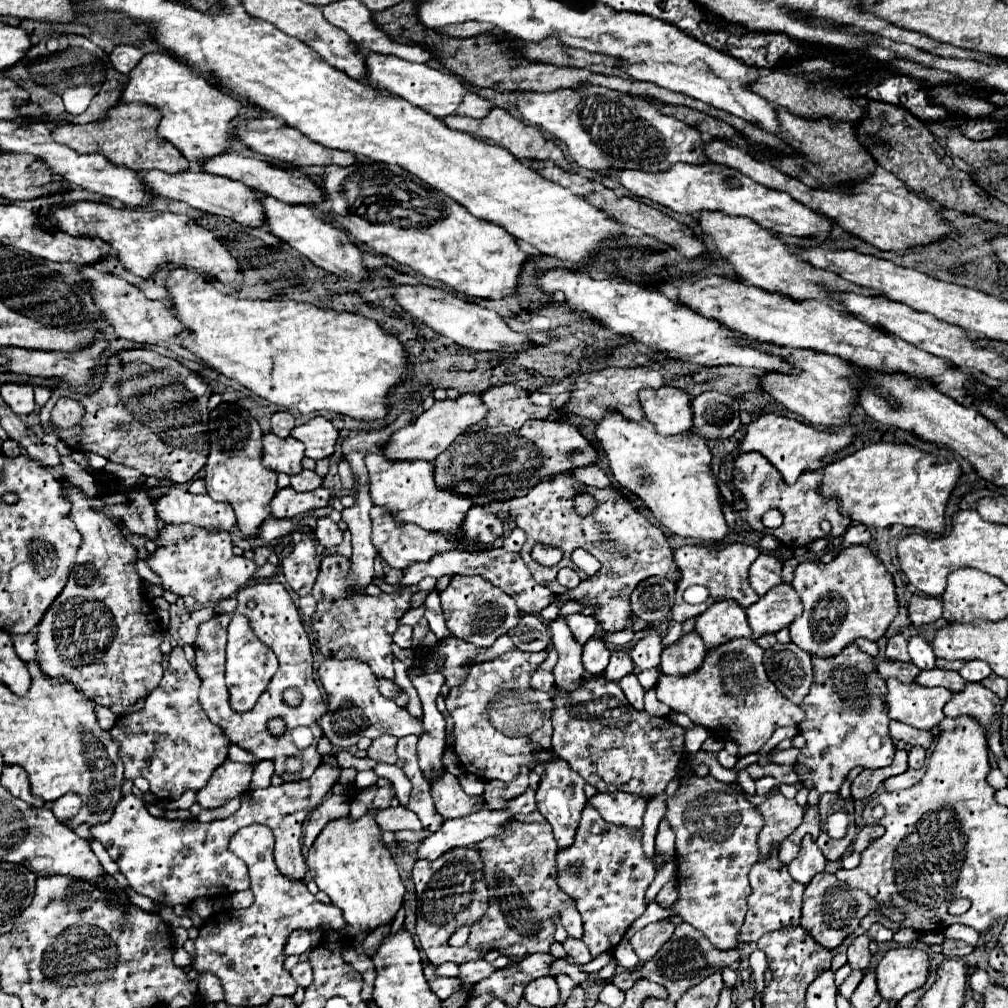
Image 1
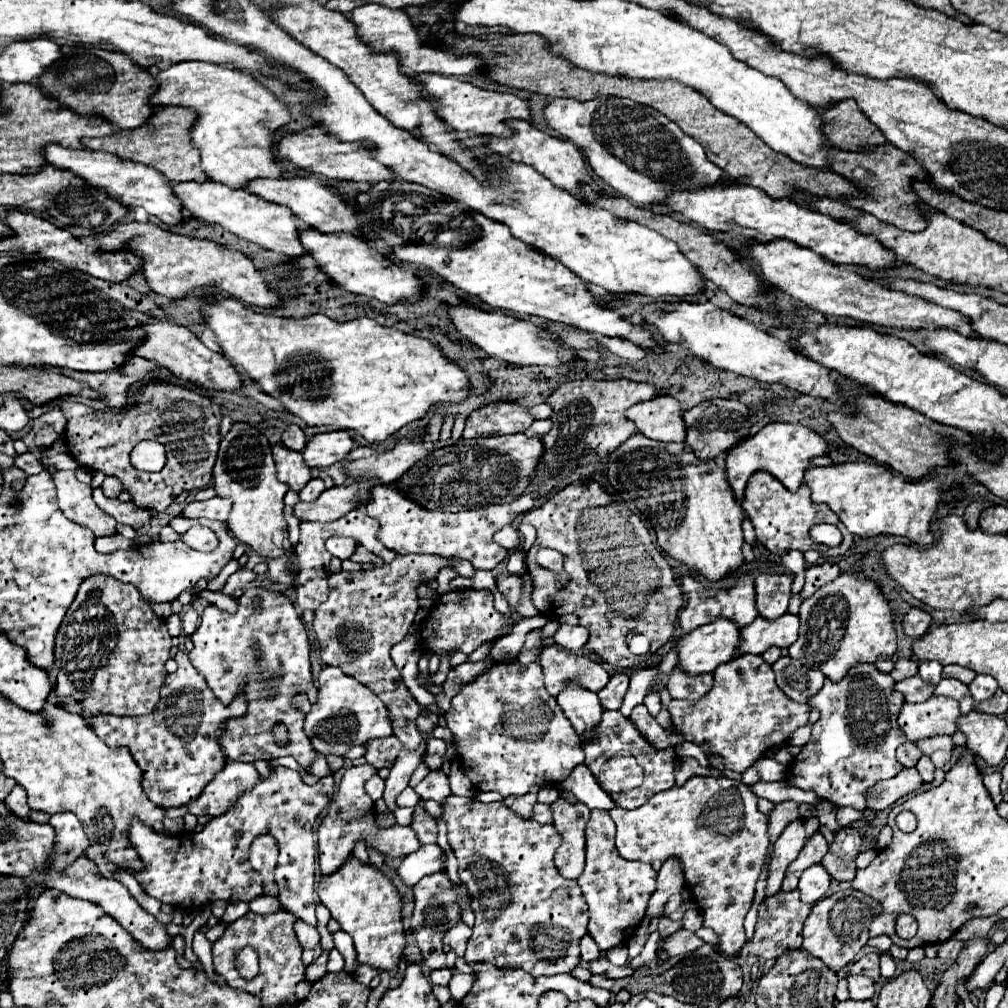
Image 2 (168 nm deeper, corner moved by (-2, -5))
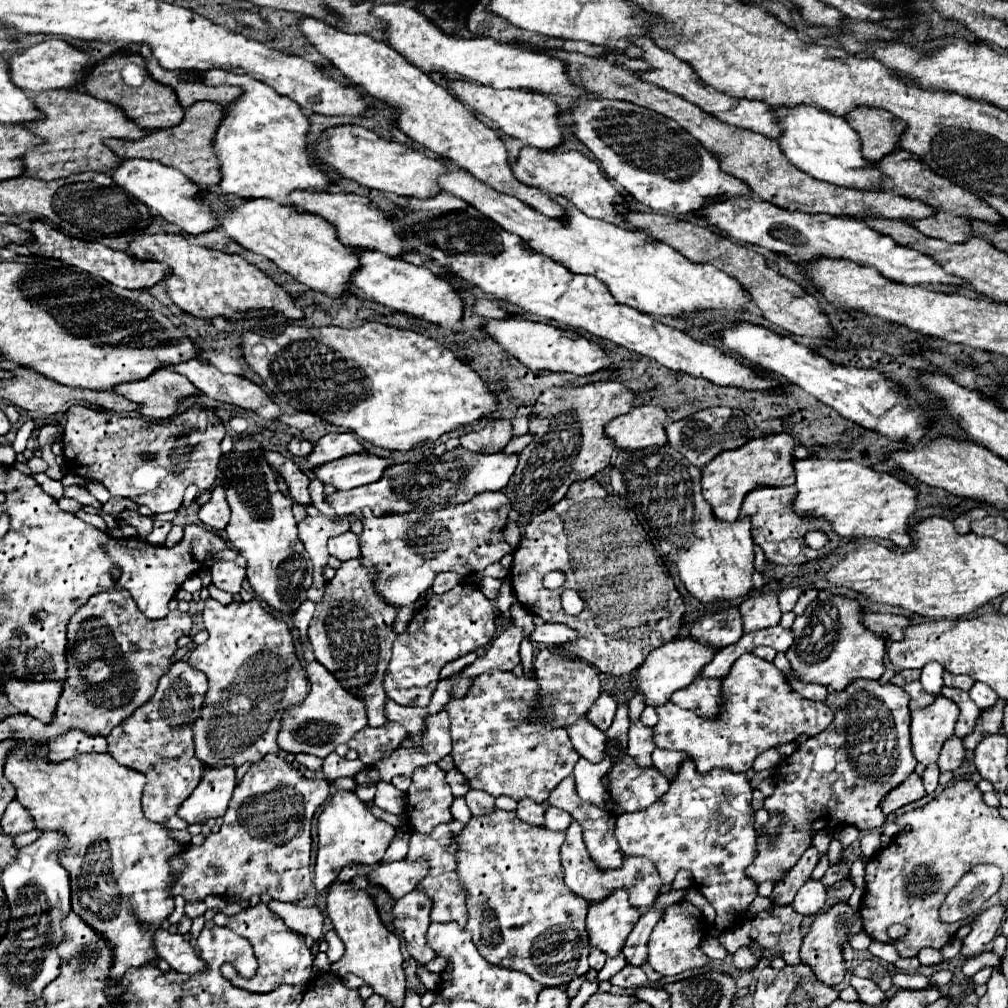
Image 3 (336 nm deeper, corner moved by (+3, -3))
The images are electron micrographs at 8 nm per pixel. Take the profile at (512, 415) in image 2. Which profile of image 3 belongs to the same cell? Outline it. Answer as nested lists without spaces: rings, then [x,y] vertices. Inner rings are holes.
[[[491,419],[481,431],[461,435],[461,445],[469,451],[489,453],[501,451],[513,437],[513,425],[509,419]]]

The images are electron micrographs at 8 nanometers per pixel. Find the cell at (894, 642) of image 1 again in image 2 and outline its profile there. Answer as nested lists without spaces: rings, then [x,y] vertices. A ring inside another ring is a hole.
[[[900,659],[900,661],[896,661],[896,667],[890,675],[894,681],[904,681],[908,677],[914,677],[914,675],[918,675],[918,663],[912,659]]]

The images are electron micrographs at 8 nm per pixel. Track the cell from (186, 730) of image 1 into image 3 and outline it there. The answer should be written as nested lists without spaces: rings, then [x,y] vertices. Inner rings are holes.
[[[183,659],[175,661],[159,679],[155,695],[105,737],[109,753],[117,763],[133,767],[147,777],[143,789],[143,811],[147,819],[171,829],[187,829],[187,821],[179,819],[177,809],[197,787],[205,771],[203,763],[195,759],[193,745],[193,723],[199,717],[205,693],[207,677],[203,671]]]

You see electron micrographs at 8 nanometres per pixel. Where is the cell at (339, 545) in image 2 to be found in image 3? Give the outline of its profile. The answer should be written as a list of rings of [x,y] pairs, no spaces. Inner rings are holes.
[[[351,531],[337,535],[337,537],[331,537],[329,539],[329,555],[337,557],[339,561],[349,561],[349,559],[359,557],[361,555],[359,537],[353,535]]]

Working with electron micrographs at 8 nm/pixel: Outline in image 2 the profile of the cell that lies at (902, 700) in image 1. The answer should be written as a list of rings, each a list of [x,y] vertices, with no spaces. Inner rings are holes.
[[[932,695],[924,703],[914,703],[914,705],[904,703],[904,709],[900,711],[898,723],[900,723],[900,729],[906,733],[906,739],[910,743],[916,743],[920,739],[928,739],[928,737],[934,737],[934,735],[954,735],[958,731],[958,725],[956,725],[958,717],[960,717],[960,707],[958,707],[956,699]]]

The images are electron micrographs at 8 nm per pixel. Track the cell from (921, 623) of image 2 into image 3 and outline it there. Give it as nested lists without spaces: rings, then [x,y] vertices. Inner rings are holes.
[[[867,613],[863,617],[863,623],[873,633],[883,635],[883,637],[891,637],[893,641],[899,641],[899,639],[903,639],[903,629],[907,629],[907,625],[911,625],[911,619],[903,617],[903,615]]]

